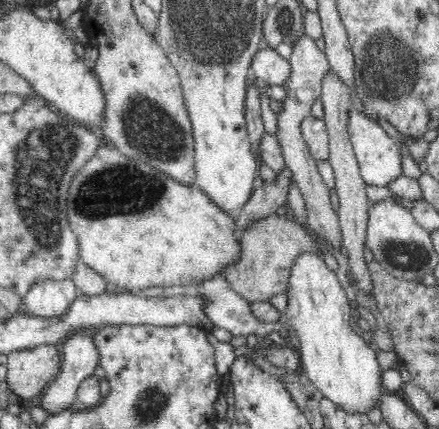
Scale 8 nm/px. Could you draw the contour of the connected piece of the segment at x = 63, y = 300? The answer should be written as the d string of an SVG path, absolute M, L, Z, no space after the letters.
M70 279L37 281L23 297L23 312L42 319L60 319L67 314L78 294Z

